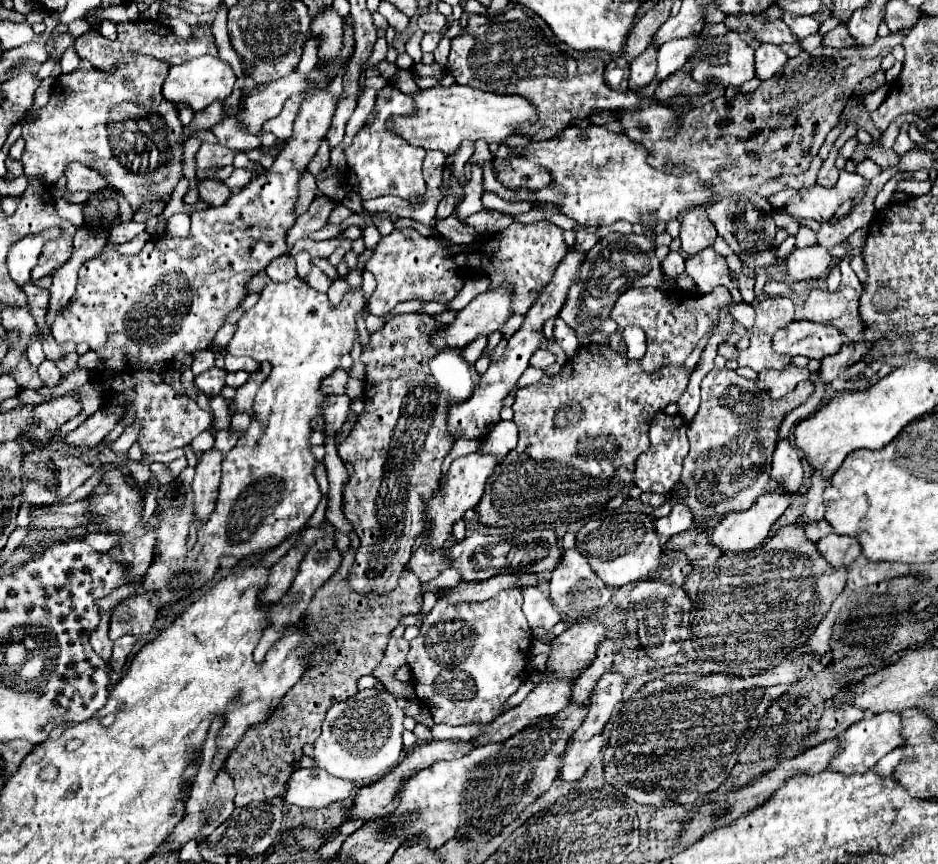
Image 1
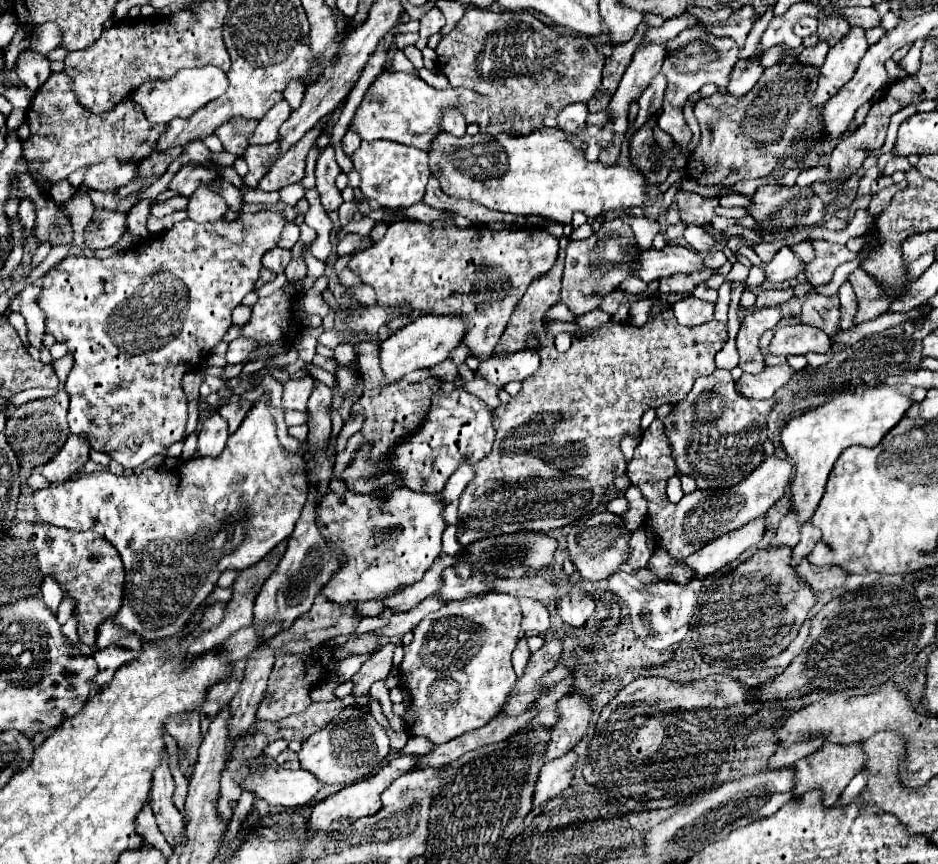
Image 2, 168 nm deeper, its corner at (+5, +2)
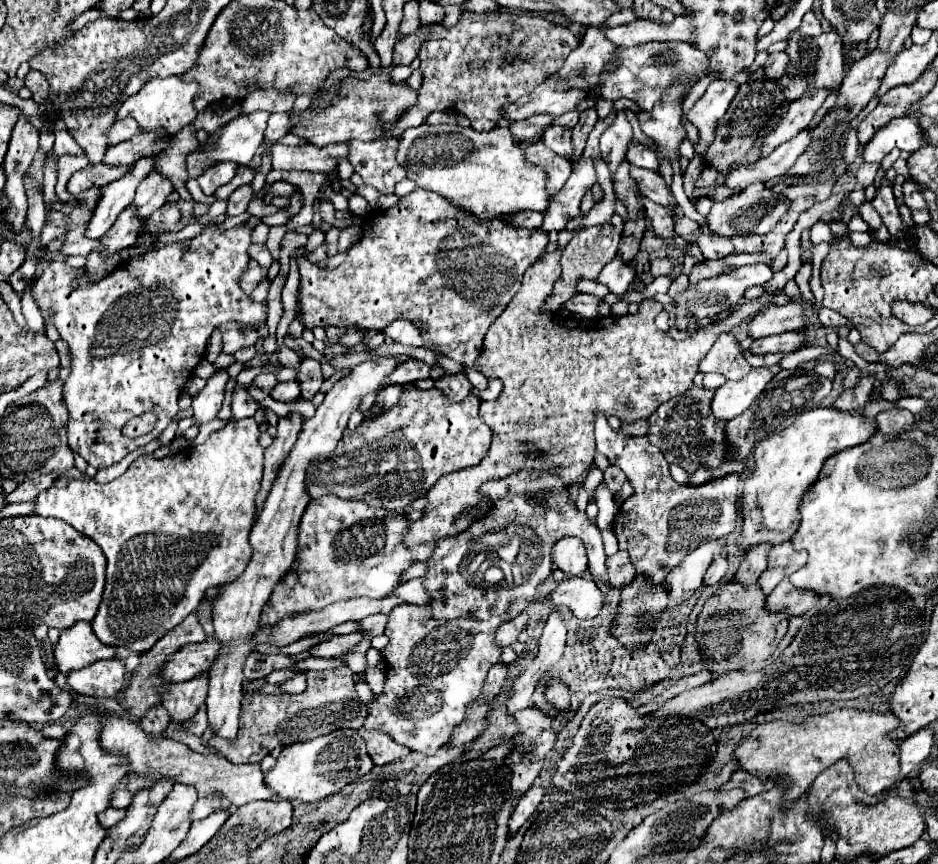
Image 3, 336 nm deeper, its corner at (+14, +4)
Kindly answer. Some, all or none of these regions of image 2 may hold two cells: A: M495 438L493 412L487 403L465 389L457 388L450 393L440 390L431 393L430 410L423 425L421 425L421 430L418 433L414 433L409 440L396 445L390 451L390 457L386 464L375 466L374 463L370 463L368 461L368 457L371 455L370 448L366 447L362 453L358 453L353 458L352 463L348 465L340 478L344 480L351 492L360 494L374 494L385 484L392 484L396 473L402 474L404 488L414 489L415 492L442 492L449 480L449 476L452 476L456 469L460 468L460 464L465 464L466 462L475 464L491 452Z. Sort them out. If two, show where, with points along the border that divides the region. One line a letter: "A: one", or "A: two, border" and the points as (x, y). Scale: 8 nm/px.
A: one

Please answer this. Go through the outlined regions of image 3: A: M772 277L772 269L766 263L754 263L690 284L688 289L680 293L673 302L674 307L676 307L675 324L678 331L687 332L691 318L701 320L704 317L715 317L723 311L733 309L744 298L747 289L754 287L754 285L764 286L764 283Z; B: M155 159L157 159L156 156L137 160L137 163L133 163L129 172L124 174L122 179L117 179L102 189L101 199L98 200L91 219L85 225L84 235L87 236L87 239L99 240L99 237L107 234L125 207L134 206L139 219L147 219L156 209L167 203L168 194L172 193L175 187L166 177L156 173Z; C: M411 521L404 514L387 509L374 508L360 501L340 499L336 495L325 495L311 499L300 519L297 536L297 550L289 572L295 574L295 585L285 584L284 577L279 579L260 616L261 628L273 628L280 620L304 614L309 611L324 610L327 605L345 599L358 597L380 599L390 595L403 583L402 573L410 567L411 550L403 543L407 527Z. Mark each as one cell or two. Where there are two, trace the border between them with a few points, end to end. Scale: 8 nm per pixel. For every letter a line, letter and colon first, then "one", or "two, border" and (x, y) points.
A: one
B: two, border (153, 168), (136, 187), (131, 205)
C: one

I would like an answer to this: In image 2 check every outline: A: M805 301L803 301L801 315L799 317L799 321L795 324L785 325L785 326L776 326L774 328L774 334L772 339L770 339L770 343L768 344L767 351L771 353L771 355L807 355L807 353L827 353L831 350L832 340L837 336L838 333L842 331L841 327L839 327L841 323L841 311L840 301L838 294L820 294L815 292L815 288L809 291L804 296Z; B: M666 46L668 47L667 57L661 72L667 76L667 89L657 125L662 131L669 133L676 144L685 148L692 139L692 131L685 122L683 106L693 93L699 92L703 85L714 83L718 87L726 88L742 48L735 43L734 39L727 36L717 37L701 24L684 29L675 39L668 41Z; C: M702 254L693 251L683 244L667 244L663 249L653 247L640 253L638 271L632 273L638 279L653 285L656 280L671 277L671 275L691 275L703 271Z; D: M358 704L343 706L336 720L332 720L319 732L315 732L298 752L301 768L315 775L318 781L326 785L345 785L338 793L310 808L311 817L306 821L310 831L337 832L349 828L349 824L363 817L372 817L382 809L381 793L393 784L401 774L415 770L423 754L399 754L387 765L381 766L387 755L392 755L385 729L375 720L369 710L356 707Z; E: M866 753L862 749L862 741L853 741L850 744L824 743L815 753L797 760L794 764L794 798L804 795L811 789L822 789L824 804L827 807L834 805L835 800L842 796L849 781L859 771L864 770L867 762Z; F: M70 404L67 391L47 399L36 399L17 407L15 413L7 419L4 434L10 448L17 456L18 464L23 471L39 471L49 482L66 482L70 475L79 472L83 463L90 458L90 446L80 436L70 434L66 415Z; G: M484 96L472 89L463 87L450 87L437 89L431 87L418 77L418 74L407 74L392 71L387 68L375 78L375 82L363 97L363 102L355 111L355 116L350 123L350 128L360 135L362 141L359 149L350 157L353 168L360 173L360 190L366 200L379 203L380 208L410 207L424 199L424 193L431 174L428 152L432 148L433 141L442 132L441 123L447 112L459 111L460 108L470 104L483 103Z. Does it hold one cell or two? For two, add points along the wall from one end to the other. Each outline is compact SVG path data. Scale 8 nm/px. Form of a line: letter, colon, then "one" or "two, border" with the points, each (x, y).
A: two, border (799, 321), (820, 328), (832, 339)
B: one
C: one
D: two, border (381, 766), (374, 774), (345, 786)
E: one
F: two, border (70, 434), (66, 437), (56, 454), (39, 470)
G: two, border (362, 140), (387, 139), (417, 146), (427, 152)

